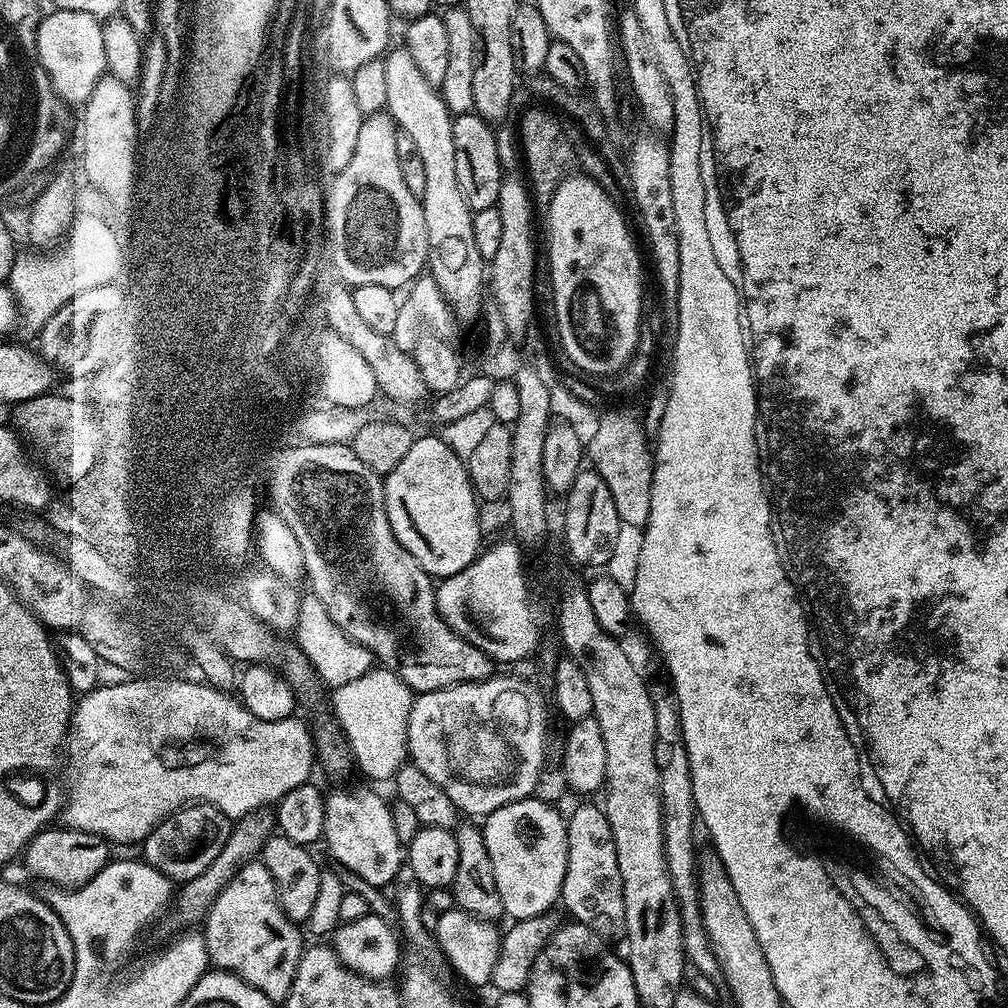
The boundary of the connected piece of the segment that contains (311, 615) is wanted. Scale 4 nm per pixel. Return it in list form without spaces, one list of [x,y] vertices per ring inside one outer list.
[[[306,592],[301,595],[294,635],[297,647],[303,650],[304,656],[311,662],[315,675],[319,679],[321,677],[330,688],[354,682],[373,667],[374,657],[370,652],[342,634],[326,613],[322,602],[312,593]]]

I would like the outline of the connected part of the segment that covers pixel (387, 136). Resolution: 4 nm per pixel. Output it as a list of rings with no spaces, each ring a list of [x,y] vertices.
[[[387,111],[365,116],[362,130],[358,130],[358,143],[354,145],[354,158],[350,158],[346,170],[331,177],[332,185],[328,184],[326,188],[323,227],[328,238],[328,256],[340,275],[337,277],[352,288],[386,286],[400,290],[400,287],[411,285],[428,263],[424,205],[421,197],[410,194],[402,179],[402,169],[398,166],[397,131],[395,120]]]

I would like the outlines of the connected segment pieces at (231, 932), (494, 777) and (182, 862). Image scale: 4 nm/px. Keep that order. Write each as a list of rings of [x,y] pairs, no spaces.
[[[256,858],[241,864],[207,912],[208,921],[202,925],[202,931],[211,967],[221,972],[234,972],[250,986],[262,990],[266,998],[283,1002],[290,994],[306,940],[301,929],[281,911],[270,870]]]
[[[493,674],[486,680],[451,684],[433,692],[421,692],[413,699],[408,719],[408,754],[411,763],[442,786],[450,802],[468,818],[483,818],[515,800],[527,800],[541,787],[544,747],[548,744],[548,708],[544,696],[528,680]]]
[[[192,802],[183,808],[176,809],[142,841],[142,849],[144,848],[142,856],[147,864],[154,866],[162,874],[166,874],[173,882],[193,880],[204,873],[206,866],[210,866],[210,862],[214,862],[214,858],[218,858],[218,854],[222,854],[222,846],[226,846],[226,838],[232,833],[232,830],[233,825],[228,817],[223,816],[213,804]]]

